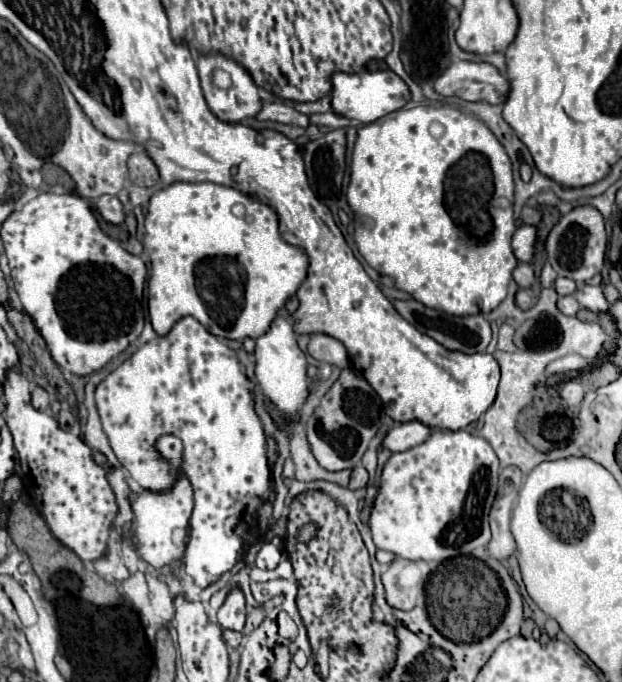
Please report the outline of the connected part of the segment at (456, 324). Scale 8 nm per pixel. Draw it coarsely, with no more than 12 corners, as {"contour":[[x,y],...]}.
{"contour":[[415,300],[393,306],[419,332],[449,350],[485,352],[483,314],[463,318]]}

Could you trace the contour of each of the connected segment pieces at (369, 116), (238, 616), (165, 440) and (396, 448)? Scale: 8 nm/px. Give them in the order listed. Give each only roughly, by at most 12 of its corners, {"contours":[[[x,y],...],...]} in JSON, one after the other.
{"contours":[[[391,70],[331,74],[331,108],[361,124],[403,108]],[[233,586],[217,612],[217,624],[229,630],[245,626],[245,596]],[[173,434],[159,436],[155,448],[173,470],[183,464],[183,444]],[[421,422],[393,426],[383,448],[409,450],[429,436]]]}

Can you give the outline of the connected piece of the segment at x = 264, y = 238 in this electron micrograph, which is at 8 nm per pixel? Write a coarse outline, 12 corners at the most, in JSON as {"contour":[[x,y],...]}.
{"contour":[[213,182],[149,200],[157,336],[193,316],[255,340],[305,250],[271,206]]}

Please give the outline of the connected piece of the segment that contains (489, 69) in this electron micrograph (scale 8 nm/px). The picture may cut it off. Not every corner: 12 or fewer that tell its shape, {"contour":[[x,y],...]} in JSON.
{"contour":[[455,62],[441,96],[503,104],[509,82],[491,64]]}

